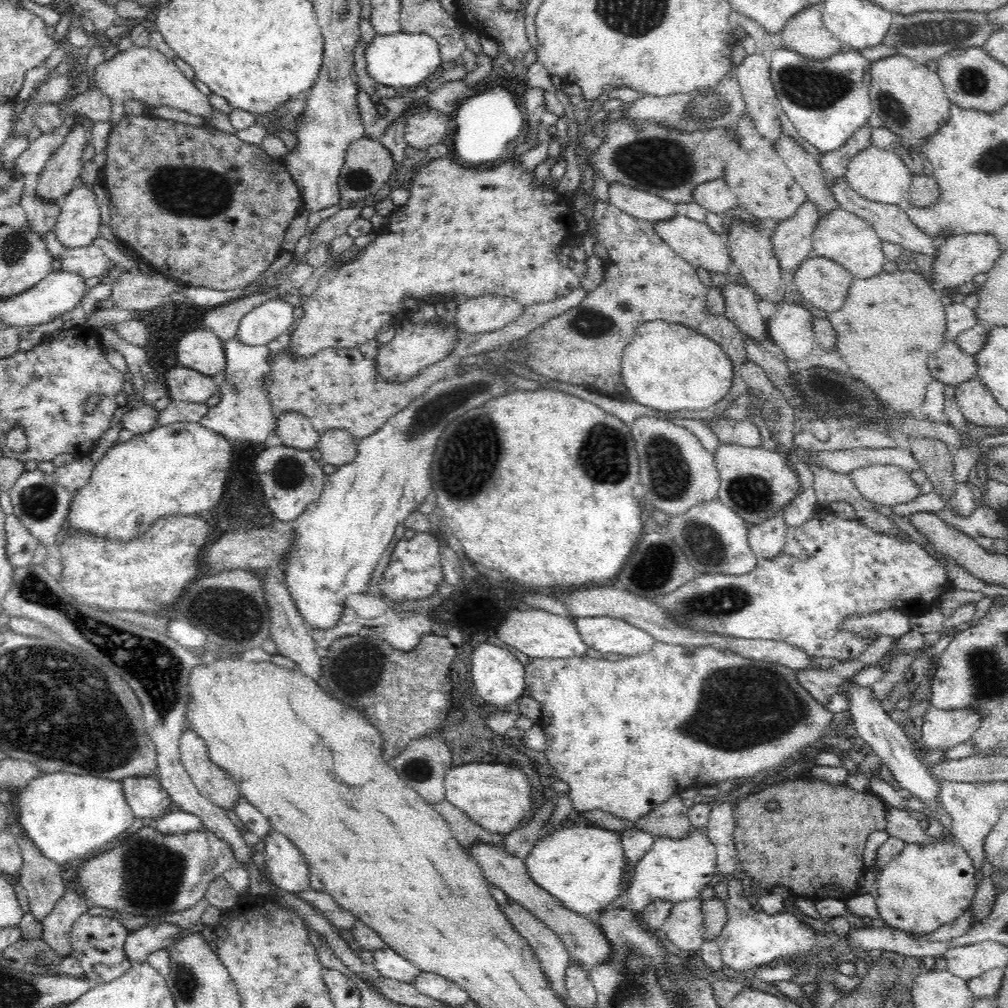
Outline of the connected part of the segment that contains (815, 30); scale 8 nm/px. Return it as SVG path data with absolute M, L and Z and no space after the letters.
M812 4L792 16L778 36L779 44L810 60L826 60L841 52L841 40L826 29L821 8Z

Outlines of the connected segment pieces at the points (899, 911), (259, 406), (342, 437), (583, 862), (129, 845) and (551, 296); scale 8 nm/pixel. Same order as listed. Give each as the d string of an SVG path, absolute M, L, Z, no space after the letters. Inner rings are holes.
M950 833L947 841L934 844L906 843L901 852L890 860L878 875L878 897L875 898L879 916L888 927L898 928L919 935L938 930L945 924L951 924L962 916L971 906L977 891L977 868L971 857Z
M232 337L223 342L226 357L226 380L221 382L220 393L222 400L212 406L199 423L205 428L224 436L236 448L236 454L248 454L242 450L244 443L265 444L268 436L276 431L277 416L274 415L269 400L269 382L267 377L271 374L270 349L266 345L248 345Z
M330 430L321 435L317 449L321 452L324 462L341 467L356 458L358 442L360 440L354 439L349 431Z
M564 827L537 841L534 849L525 859L530 877L544 891L562 901L571 912L589 915L592 912L602 913L614 899L623 894L620 884L623 881L626 856L621 847L621 836L616 831L596 827Z
M144 826L124 844L84 862L76 880L84 887L87 902L94 907L145 916L155 924L166 914L190 909L204 900L208 886L234 863L230 845L209 830L164 835Z
M527 87L523 98L524 113L528 117L528 132L522 145L513 144L511 147L510 158L514 164L500 164L494 170L466 170L462 166L458 166L456 162L442 158L442 160L432 160L422 166L411 183L411 188L408 191L408 201L406 204L396 207L392 210L389 221L390 223L376 231L376 239L369 243L362 250L358 250L358 256L352 262L346 262L337 270L330 269L317 283L317 287L313 293L304 301L303 312L304 316L296 319L296 328L291 334L291 341L288 346L288 351L296 356L312 356L323 348L359 348L367 340L372 340L378 334L378 330L384 324L393 323L395 326L400 325L406 318L413 313L408 312L404 307L407 303L420 302L435 302L436 300L448 300L450 298L467 299L474 298L480 295L498 295L516 299L520 304L529 307L535 304L552 302L559 298L568 296L573 290L580 287L580 277L564 262L564 258L559 253L554 252L556 246L561 248L572 240L575 232L575 222L573 218L574 210L572 209L572 197L564 198L558 191L552 188L545 187L545 184L535 184L534 172L528 174L521 166L518 157L526 152L535 152L538 141L536 140L537 127L540 124L540 116L545 111L544 104L544 89Z

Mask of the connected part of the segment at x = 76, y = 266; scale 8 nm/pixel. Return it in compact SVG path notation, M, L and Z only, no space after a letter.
M93 244L66 249L61 258L61 270L76 273L94 282L107 274L109 258Z

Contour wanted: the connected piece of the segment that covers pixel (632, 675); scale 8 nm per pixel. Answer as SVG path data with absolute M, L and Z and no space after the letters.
M659 641L655 642L655 646L650 651L645 653L624 657L623 659L612 661L602 658L591 658L589 655L584 655L581 657L573 656L568 658L543 658L543 659L530 659L529 664L525 666L525 692L528 692L526 696L533 698L536 702L540 703L541 706L541 716L539 723L542 725L543 731L546 736L546 748L543 750L550 766L556 771L557 777L560 780L568 783L570 791L567 792L572 804L572 808L577 810L579 813L583 813L591 810L604 810L606 812L612 813L622 819L635 821L638 820L641 816L647 815L653 808L659 807L665 800L668 800L668 797L671 797L673 794L679 793L680 790L686 787L696 787L702 788L704 790L713 790L714 786L724 780L733 780L735 778L742 778L746 780L748 777L753 777L758 775L763 770L774 769L776 766L781 765L784 760L788 757L798 758L802 755L804 748L812 744L816 740L825 740L824 733L826 727L829 726L832 720L832 713L828 712L825 709L823 704L820 704L799 682L794 671L788 667L785 667L781 664L773 663L772 661L765 660L752 660L744 658L739 654L736 654L732 651L724 651L722 649L714 648L712 646L706 647L694 647L686 648L680 645L667 644Z

